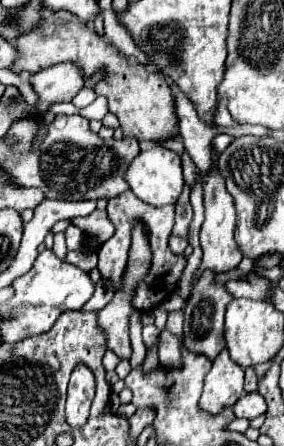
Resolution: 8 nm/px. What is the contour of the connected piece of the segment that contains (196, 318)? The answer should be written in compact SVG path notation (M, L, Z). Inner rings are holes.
M205 270L199 278L199 282L193 286L193 292L185 304L185 342L187 348L199 354L209 356L211 360L225 348L225 338L223 338L223 316L227 304L233 300L233 296L227 292L225 284L215 282L215 272Z

